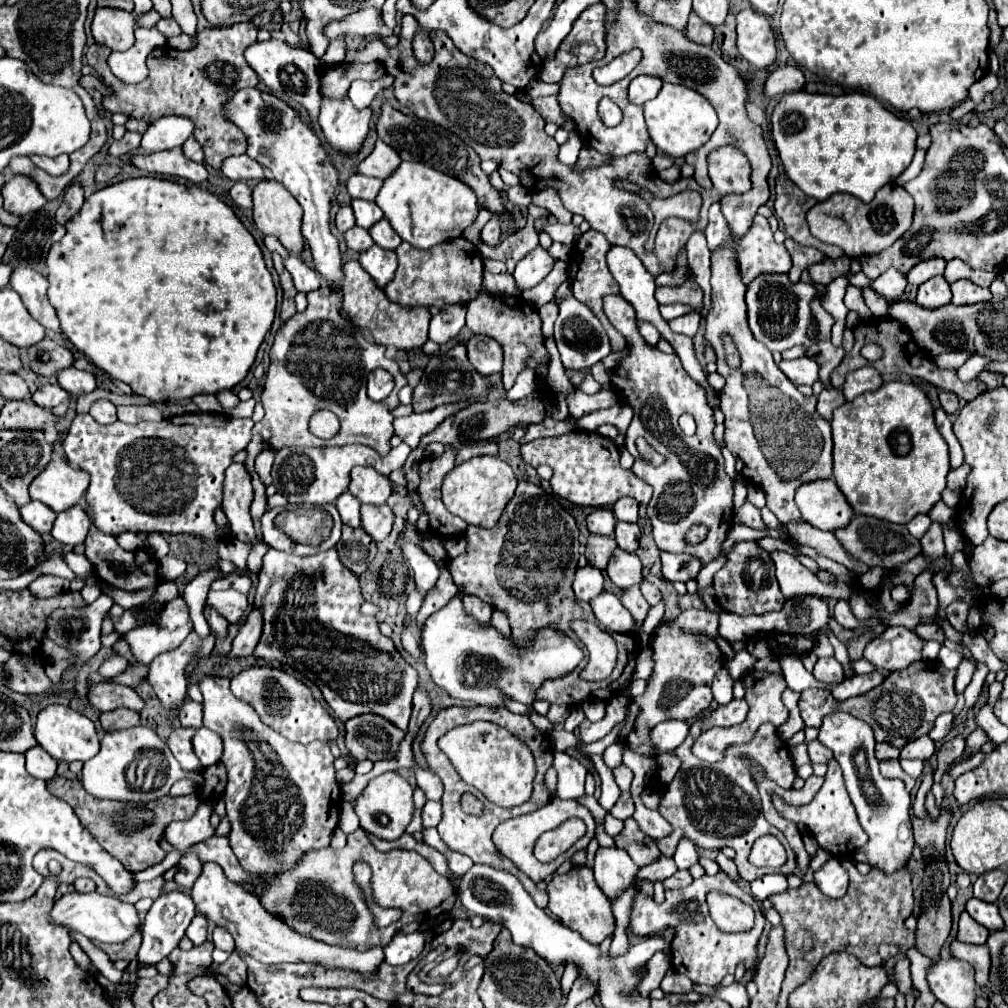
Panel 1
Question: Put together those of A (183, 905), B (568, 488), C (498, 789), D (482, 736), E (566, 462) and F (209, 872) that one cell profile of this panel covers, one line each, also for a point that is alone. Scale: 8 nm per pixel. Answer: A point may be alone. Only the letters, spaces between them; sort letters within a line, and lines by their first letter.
A
B E
C D
F

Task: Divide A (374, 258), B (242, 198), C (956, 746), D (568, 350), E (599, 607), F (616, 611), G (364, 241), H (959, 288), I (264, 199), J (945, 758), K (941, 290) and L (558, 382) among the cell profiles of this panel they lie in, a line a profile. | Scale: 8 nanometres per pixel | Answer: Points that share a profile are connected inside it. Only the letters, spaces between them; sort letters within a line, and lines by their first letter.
A
B
C J
D
E F
G
H
I
K
L

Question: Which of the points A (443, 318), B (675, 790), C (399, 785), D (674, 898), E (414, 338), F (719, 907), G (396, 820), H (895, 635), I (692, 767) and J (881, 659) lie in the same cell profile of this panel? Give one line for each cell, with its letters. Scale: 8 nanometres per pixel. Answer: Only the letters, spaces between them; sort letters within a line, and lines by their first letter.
A
B I
C G
D
E
F
H J

